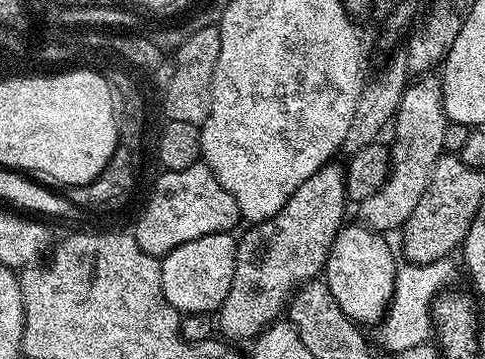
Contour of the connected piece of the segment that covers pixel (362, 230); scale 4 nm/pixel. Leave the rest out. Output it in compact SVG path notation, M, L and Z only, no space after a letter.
M363 223L345 224L338 231L330 247L330 255L324 264L322 280L328 285L330 294L338 301L338 307L351 321L359 326L375 326L381 320L391 303L395 287L398 257L388 246L389 238L375 233Z

